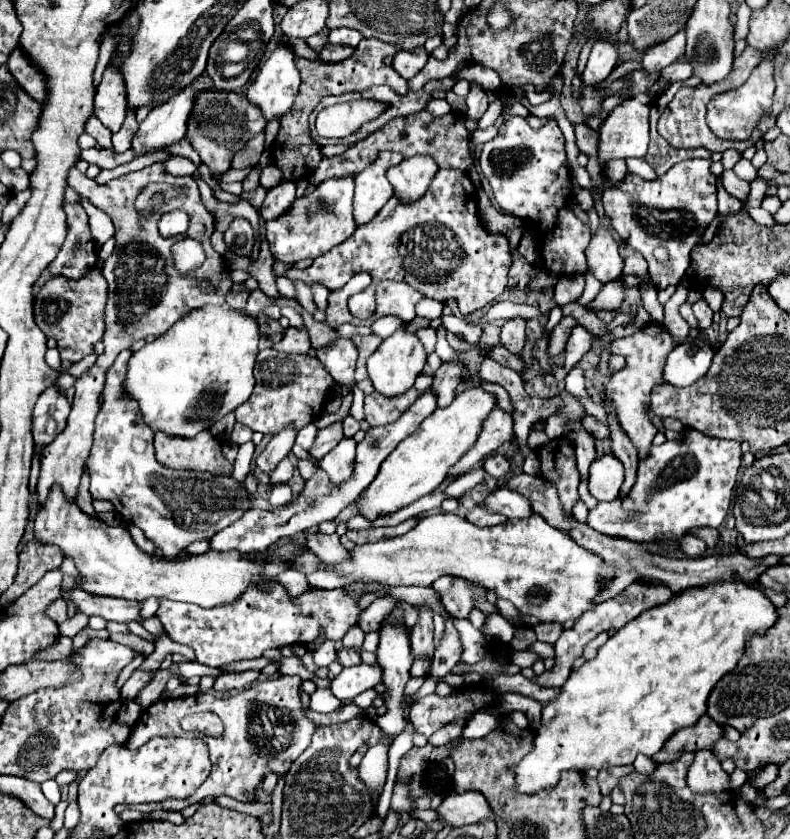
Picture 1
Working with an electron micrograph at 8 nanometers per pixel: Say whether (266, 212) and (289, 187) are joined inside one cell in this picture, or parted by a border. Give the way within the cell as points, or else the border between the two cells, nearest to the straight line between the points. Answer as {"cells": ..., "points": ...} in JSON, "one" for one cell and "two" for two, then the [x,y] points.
{"cells":"one","points":[[276,209]]}

